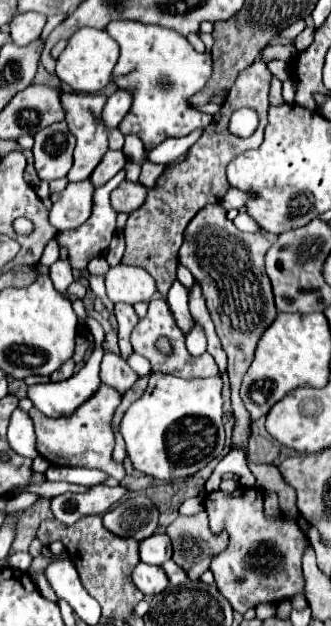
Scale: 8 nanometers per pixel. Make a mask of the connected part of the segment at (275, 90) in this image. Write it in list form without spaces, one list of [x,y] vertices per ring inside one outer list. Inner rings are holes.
[[[273,77],[271,81],[269,100],[273,106],[281,106],[281,104],[285,104],[285,102],[283,102],[283,96],[281,96],[281,82],[275,77]]]

